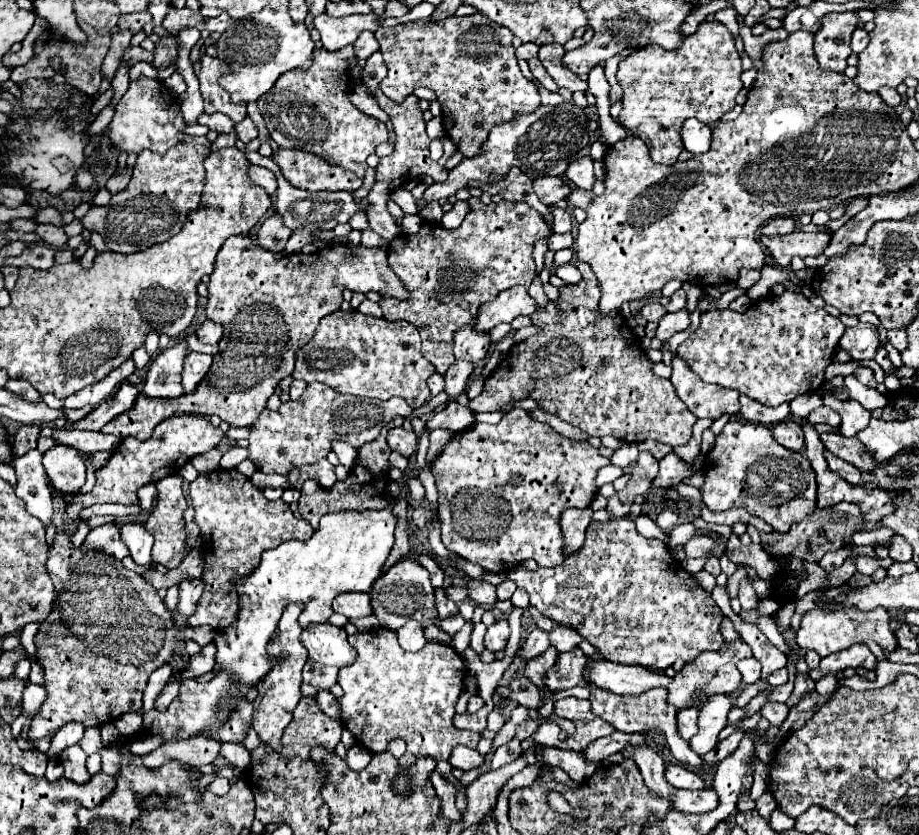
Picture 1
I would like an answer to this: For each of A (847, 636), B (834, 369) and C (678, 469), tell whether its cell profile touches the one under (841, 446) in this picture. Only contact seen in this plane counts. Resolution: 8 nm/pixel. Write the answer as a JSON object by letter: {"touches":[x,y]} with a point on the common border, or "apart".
{"A":"apart","B":"apart","C":"apart"}

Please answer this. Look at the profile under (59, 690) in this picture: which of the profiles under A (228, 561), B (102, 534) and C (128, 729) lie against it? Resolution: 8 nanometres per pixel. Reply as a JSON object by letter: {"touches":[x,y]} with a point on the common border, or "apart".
{"A":{"touches":[201,625]},"B":{"touches":[102,552]},"C":{"touches":[123,714]}}

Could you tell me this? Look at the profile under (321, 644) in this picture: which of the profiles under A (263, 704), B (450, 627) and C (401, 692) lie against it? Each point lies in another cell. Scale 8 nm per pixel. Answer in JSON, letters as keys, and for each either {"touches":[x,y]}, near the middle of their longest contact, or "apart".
{"A":{"touches":[307,653]},"B":"apart","C":{"touches":[349,664]}}

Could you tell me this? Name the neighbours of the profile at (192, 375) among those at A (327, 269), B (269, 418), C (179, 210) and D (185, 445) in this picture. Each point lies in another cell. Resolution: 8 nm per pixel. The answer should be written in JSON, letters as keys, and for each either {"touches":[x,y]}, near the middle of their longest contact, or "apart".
{"A":{"touches":[202,379]},"B":"apart","C":"apart","D":"apart"}

